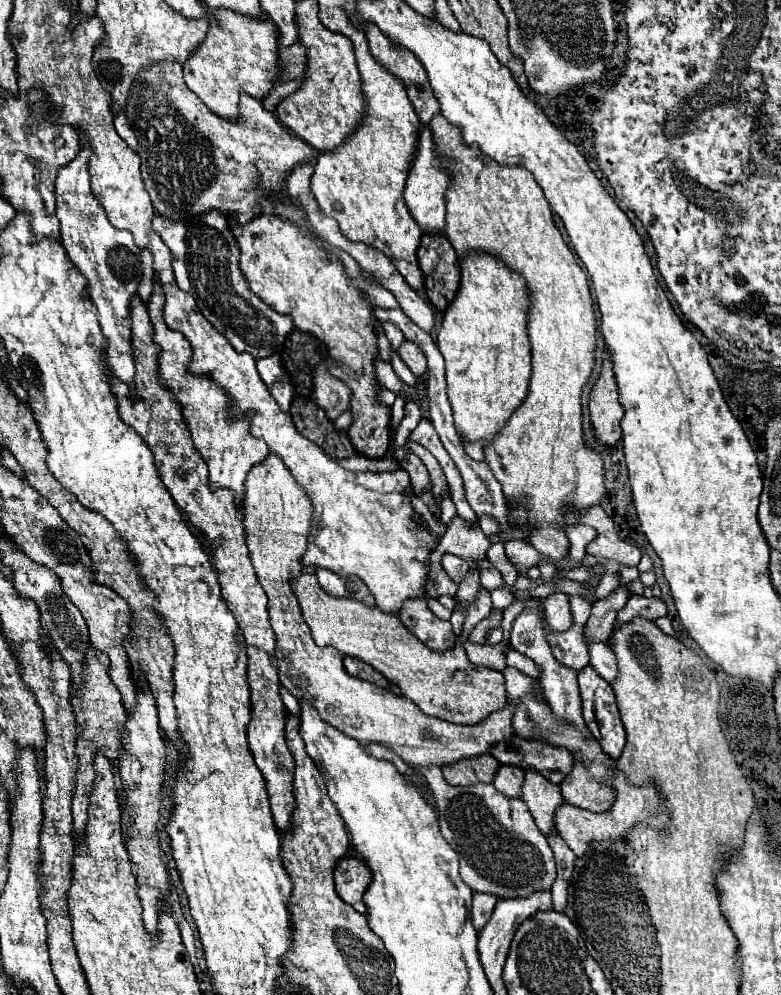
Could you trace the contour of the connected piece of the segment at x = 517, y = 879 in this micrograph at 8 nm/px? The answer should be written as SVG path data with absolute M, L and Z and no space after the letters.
M419 769L435 797L441 835L447 839L447 843L455 849L461 861L461 879L477 893L491 893L497 899L513 899L513 897L529 897L537 891L549 891L557 867L555 867L555 855L547 843L547 837L537 829L525 801L511 799L503 793L499 793L493 785L469 785L469 787L453 787L443 779L441 769Z

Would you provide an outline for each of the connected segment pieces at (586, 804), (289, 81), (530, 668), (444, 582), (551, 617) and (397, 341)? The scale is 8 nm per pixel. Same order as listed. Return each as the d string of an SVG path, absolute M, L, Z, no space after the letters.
M575 763L573 771L563 779L559 787L567 803L593 813L607 811L615 799L611 787L587 777L585 769L579 763Z
M295 43L289 47L281 47L281 57L283 57L283 67L287 69L287 77L283 77L283 81L279 81L279 85L275 85L275 93L271 93L271 97L267 97L267 101L263 101L263 107L271 109L271 111L275 111L279 101L283 101L291 93L295 93L307 75L305 45Z
M511 645L507 647L507 665L515 667L515 669L521 669L529 677L535 677L535 679L539 677L539 667L529 657L523 657L519 651L515 651Z
M433 551L429 561L431 561L431 571L429 571L429 583L425 587L425 593L429 597L441 597L441 595L449 595L449 597L455 597L455 591L457 591L457 585L447 577L447 573L443 571L441 567L441 557L443 553L441 551Z
M555 591L551 593L545 601L545 617L551 625L551 629L557 632L567 631L573 627L573 617L571 617L571 607L569 607L569 595Z
M385 323L385 325L383 325L383 331L385 331L385 335L387 335L387 339L389 339L391 347L393 347L393 351L397 351L397 349L401 347L401 343L405 341L405 337L403 337L401 329L399 329L397 325L391 325L391 323Z

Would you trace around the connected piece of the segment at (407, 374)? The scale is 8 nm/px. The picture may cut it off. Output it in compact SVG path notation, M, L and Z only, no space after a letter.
M393 353L393 361L391 361L391 363L393 363L395 373L397 373L397 375L407 383L407 385L417 385L417 381L419 381L419 379L411 373L411 369L401 361L401 357L399 357L397 353Z

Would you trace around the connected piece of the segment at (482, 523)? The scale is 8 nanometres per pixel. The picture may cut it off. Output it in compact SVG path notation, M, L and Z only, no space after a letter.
M487 515L479 517L479 527L483 529L483 533L485 533L487 537L493 537L495 533L499 533L499 525L497 525L497 521L495 521L493 517L487 517Z

